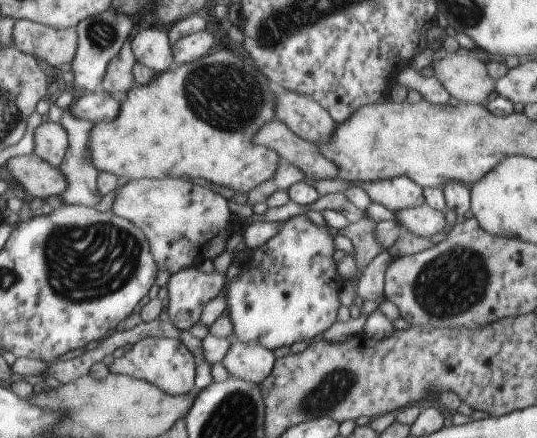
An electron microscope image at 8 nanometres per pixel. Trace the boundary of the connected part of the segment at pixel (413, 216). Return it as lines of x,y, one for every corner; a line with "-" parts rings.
423,203
420,207
397,210
393,213
395,222
399,226
405,226
409,234
413,236
431,237
437,232
446,230
447,227
443,211
439,212
427,203

